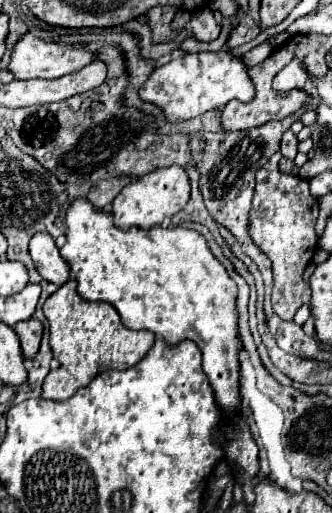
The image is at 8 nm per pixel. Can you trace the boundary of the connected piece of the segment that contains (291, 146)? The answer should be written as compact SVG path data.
M288 130L282 136L282 148L280 148L280 152L282 152L282 156L286 156L290 160L296 158L296 154L298 154L298 138L296 138L296 134L292 130Z

